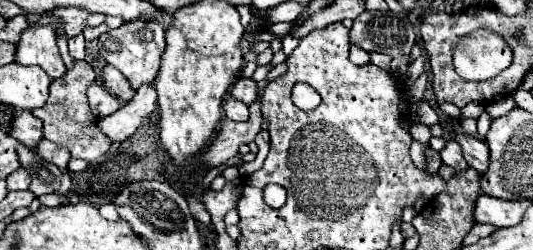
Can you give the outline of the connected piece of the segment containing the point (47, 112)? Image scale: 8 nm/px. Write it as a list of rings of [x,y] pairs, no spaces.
[[[74,61],[74,67],[64,73],[64,77],[52,81],[50,85],[50,97],[48,103],[40,109],[34,109],[32,113],[44,121],[44,137],[52,143],[66,147],[72,157],[80,157],[86,161],[98,159],[110,145],[112,139],[104,135],[98,127],[98,119],[90,111],[86,89],[96,83],[96,71],[88,61]]]

